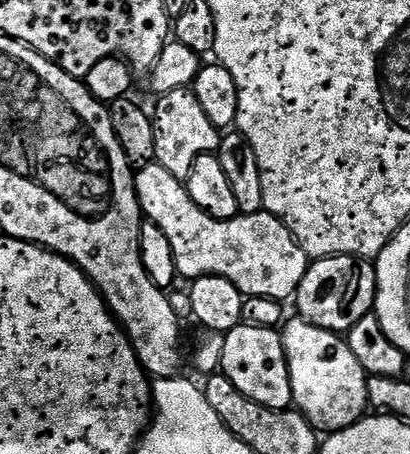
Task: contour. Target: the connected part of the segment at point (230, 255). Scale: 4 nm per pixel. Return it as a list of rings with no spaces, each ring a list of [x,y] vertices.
[[[155,162],[143,165],[135,173],[135,178],[140,211],[151,223],[158,226],[158,230],[162,230],[162,234],[166,234],[170,248],[174,250],[177,273],[183,279],[185,276],[185,281],[197,280],[200,276],[221,276],[234,282],[234,286],[238,286],[238,290],[245,298],[261,296],[288,302],[295,297],[302,278],[308,273],[310,258],[277,216],[263,211],[249,216],[241,214],[235,216],[233,220],[216,220],[210,214],[206,214],[206,210],[196,205],[194,198],[190,198],[185,181],[174,178],[170,170]]]

